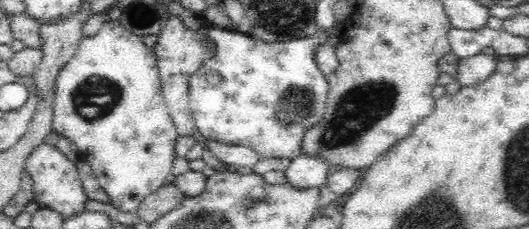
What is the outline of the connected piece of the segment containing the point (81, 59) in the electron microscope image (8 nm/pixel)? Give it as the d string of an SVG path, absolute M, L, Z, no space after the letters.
M106 19L94 36L83 38L77 46L75 56L69 60L57 77L57 90L54 98L53 128L60 136L68 138L77 146L78 154L85 163L93 169L101 188L110 196L111 203L117 211L137 212L143 198L151 192L161 188L165 184L165 178L171 174L173 160L177 157L176 142L178 132L168 113L168 108L162 93L160 72L154 47L149 47L143 40L143 36L131 33L119 20Z

